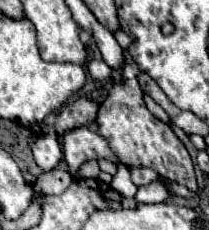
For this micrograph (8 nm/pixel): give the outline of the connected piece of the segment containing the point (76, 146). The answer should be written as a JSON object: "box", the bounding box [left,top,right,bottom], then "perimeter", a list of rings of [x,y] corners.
{"box":[63,127,117,175],"perimeter":[[[89,127],[73,129],[73,131],[63,135],[63,155],[65,155],[65,161],[69,165],[71,175],[75,175],[77,169],[85,161],[91,161],[91,159],[105,157],[111,163],[117,163],[117,157],[113,157],[107,141]]]}

